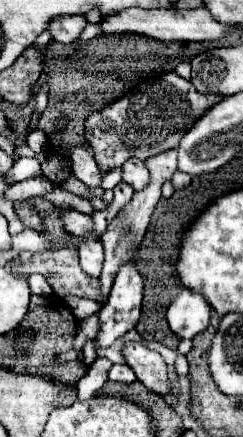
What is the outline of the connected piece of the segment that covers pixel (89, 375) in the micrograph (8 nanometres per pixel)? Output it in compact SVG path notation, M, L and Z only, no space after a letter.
M98 356L96 362L90 366L90 370L84 374L84 378L76 384L78 390L78 400L86 400L96 396L102 386L108 382L108 370L110 370L112 362L104 356Z

